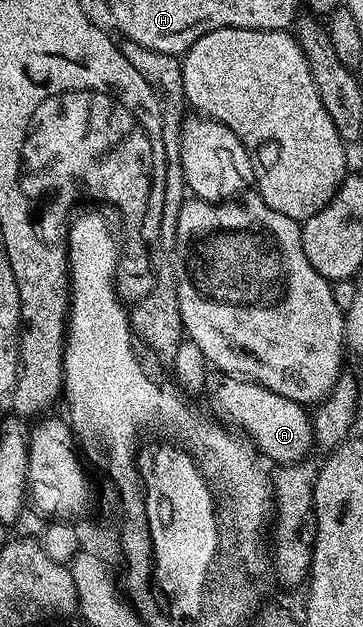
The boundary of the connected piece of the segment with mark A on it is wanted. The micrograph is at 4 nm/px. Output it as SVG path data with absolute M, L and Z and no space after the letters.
M246 378L222 379L213 393L212 401L217 420L233 427L239 434L252 442L267 462L278 461L279 466L295 465L297 461L307 460L311 456L310 448L315 448L314 423L307 406L286 399L276 392L269 391L263 385Z

